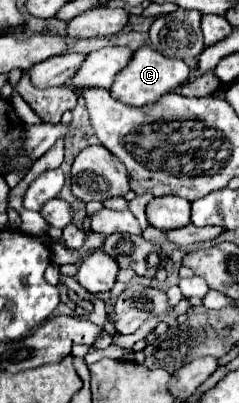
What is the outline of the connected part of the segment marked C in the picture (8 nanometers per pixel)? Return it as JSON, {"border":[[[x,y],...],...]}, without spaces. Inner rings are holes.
{"border":[[[142,46],[134,52],[130,64],[126,70],[122,70],[116,78],[114,84],[110,88],[112,98],[124,102],[126,106],[134,106],[134,108],[144,108],[150,106],[154,102],[158,102],[164,94],[168,92],[176,92],[190,76],[190,68],[184,60],[174,60],[174,58],[166,58],[160,52],[156,52],[154,48]]]}

